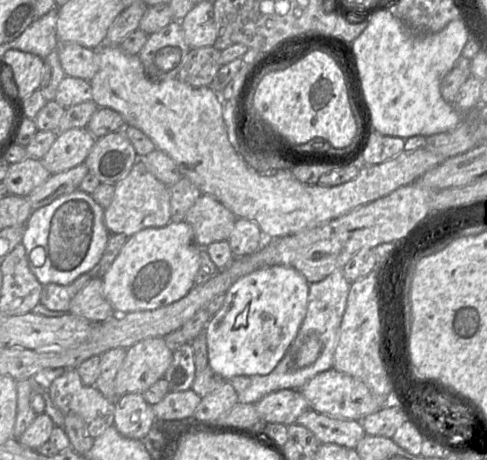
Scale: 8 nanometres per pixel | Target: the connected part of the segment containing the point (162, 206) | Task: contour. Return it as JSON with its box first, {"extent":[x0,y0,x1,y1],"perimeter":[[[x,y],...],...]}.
{"extent":[104,159,171,237],"perimeter":[[[138,159],[130,173],[116,184],[110,205],[104,209],[104,223],[110,234],[131,237],[147,228],[161,228],[171,222],[169,187],[157,180]]]}

